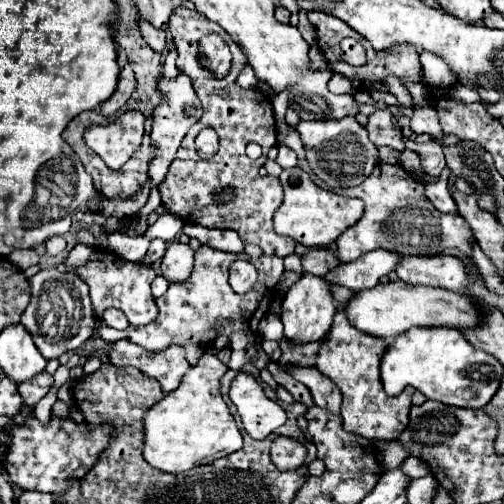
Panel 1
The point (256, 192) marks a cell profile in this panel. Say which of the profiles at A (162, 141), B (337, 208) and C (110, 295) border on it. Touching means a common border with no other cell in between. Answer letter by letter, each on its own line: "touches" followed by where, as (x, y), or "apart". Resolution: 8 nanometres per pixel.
A: touches (190, 126)
B: touches (275, 213)
C: apart

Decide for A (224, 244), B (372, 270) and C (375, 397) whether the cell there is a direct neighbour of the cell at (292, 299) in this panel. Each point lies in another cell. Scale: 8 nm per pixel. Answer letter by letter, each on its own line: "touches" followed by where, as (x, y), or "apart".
A: apart
B: touches (326, 280)
C: touches (331, 325)

